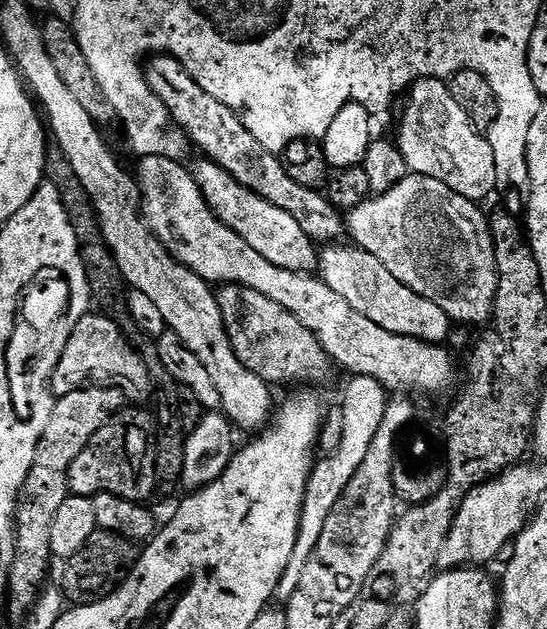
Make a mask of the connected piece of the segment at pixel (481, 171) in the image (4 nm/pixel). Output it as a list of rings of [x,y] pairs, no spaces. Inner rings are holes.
[[[420,78],[409,87],[407,97],[409,103],[401,114],[401,131],[395,135],[395,141],[403,152],[403,160],[407,160],[409,171],[439,180],[467,200],[478,204],[484,203],[484,198],[499,186],[495,172],[495,152],[491,152],[488,137],[473,127],[467,112],[463,112],[455,96],[451,96],[448,81],[439,78]]]

